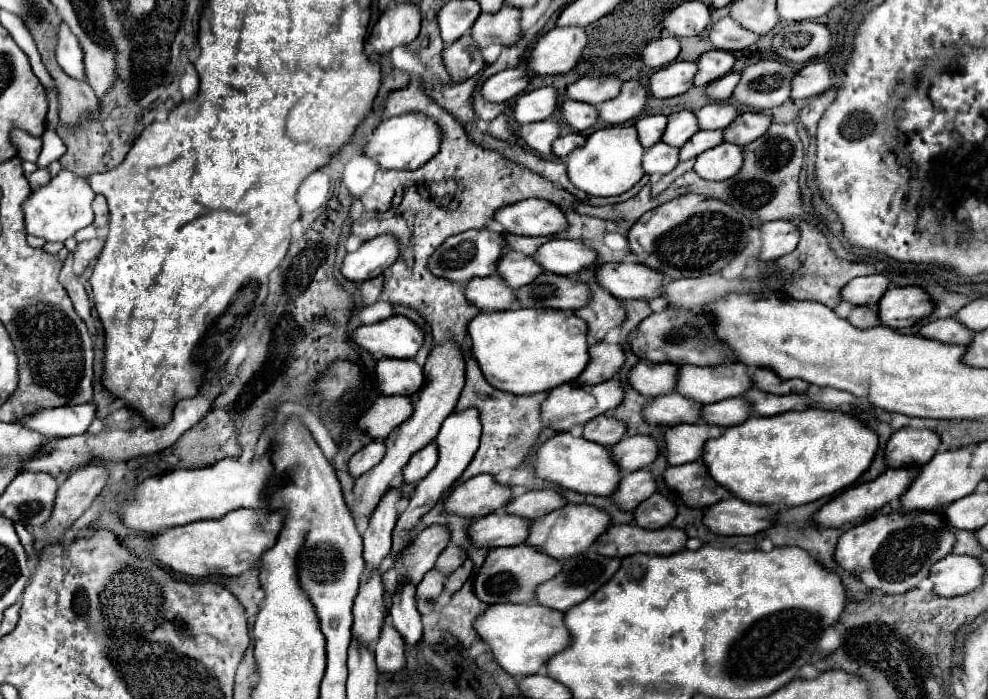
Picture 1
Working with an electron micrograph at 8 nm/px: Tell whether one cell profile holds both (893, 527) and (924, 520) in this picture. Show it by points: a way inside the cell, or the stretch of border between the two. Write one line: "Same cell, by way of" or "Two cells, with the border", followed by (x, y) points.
Same cell, by way of (908, 523)

